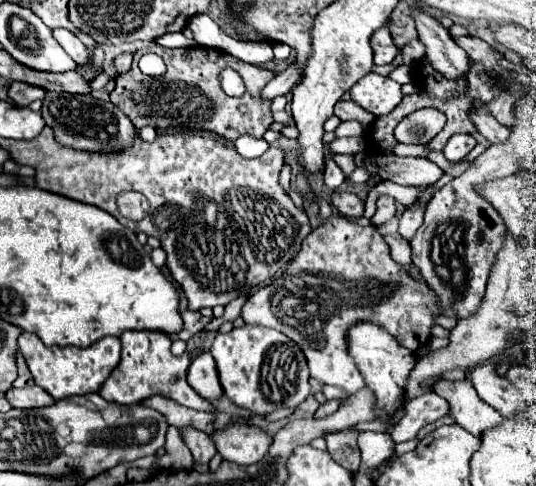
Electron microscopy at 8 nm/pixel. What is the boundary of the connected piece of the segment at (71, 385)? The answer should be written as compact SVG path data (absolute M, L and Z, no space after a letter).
M22 333L18 337L18 349L22 351L28 369L34 377L34 383L50 393L56 401L66 399L70 395L86 395L98 393L104 379L110 377L114 367L120 363L120 339L104 337L92 347L44 347L44 343L34 333Z

